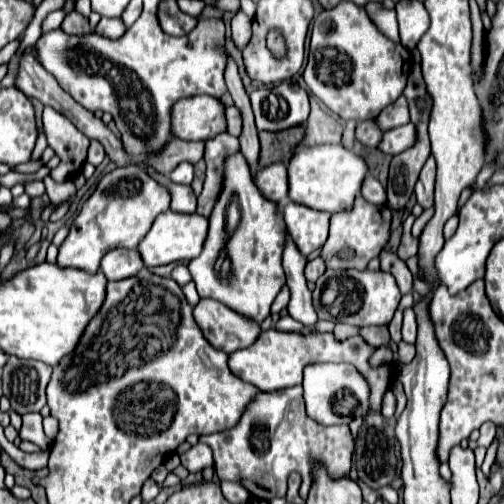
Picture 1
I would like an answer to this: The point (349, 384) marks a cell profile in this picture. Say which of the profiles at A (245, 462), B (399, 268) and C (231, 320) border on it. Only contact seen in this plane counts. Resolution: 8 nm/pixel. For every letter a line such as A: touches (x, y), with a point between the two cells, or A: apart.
A: touches (314, 419)
B: apart
C: apart

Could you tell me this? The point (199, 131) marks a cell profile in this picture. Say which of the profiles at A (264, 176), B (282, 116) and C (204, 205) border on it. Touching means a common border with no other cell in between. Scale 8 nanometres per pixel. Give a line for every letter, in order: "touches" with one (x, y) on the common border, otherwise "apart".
A: apart
B: apart
C: touches (215, 136)

